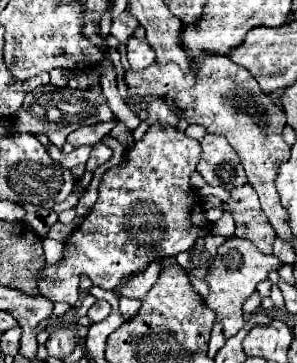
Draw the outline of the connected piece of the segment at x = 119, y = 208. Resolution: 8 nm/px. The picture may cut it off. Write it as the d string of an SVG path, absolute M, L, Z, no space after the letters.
M150 124L150 128L146 130L144 138L138 140L138 142L134 142L134 146L130 146L130 148L126 150L126 160L120 162L118 166L110 168L110 170L102 176L102 182L100 182L100 188L98 188L98 200L96 200L94 208L90 210L90 214L84 218L84 222L82 222L82 224L70 234L70 238L66 240L62 262L56 264L56 266L46 266L44 272L40 274L40 284L38 284L40 294L46 296L46 298L50 298L52 302L66 302L66 304L70 304L72 308L76 308L76 300L78 300L78 278L80 278L80 274L86 274L96 286L100 286L100 288L104 288L104 290L116 290L126 278L130 278L130 276L146 270L154 260L172 258L172 256L176 256L176 254L192 248L192 244L196 242L196 238L208 234L208 228L210 228L210 232L212 232L212 226L214 226L214 224L204 216L202 202L200 202L200 198L194 194L194 190L192 190L192 186L190 186L190 176L196 172L196 164L198 164L198 162L200 162L200 142L198 142L198 140L188 138L188 136L186 136L182 130L178 130L178 128L160 128L160 124Z

